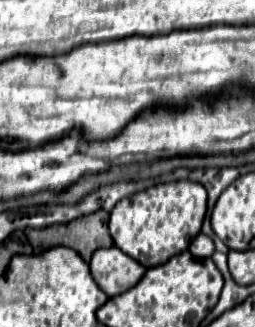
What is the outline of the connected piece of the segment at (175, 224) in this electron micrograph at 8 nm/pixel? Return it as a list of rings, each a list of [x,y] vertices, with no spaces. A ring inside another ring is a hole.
[[[178,180],[158,184],[120,200],[110,212],[110,234],[114,244],[130,258],[146,268],[164,264],[174,254],[188,248],[190,240],[200,232],[206,214],[206,188],[198,182]]]

